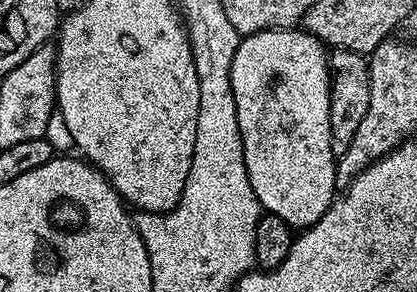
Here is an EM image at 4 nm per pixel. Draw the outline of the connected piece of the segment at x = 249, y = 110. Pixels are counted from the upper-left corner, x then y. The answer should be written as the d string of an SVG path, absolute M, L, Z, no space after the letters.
M305 28L265 29L259 33L247 33L241 38L236 47L236 55L232 59L232 99L236 99L236 123L240 123L240 139L244 143L244 167L248 167L248 183L252 183L252 191L256 191L256 199L265 212L280 215L284 223L295 230L307 229L316 224L328 211L328 207L336 196L336 158L332 151L330 138L330 67L328 53L321 41L307 33Z

